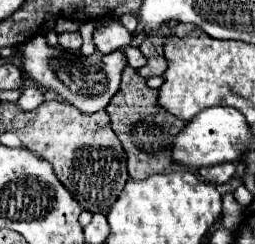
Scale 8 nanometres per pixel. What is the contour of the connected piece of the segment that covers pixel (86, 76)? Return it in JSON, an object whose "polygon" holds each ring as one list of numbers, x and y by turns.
{"polygon":[[43,35,33,37,23,47,23,73,43,89,51,89,63,101,71,103,83,113,97,113,105,109,111,97,117,93,121,85,121,71,127,67,123,51,101,53,95,51,93,55,85,57,81,51,69,51,63,47,47,45]]}

